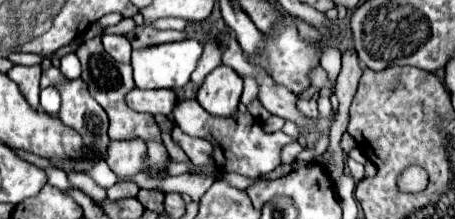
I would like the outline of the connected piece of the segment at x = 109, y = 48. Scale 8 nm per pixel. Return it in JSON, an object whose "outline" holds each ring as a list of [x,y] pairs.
{"outline":[[[106,34],[102,36],[102,42],[104,42],[104,48],[106,52],[118,60],[118,62],[130,62],[130,52],[132,52],[132,46],[130,42],[126,40],[126,36],[118,36],[118,34]]]}

